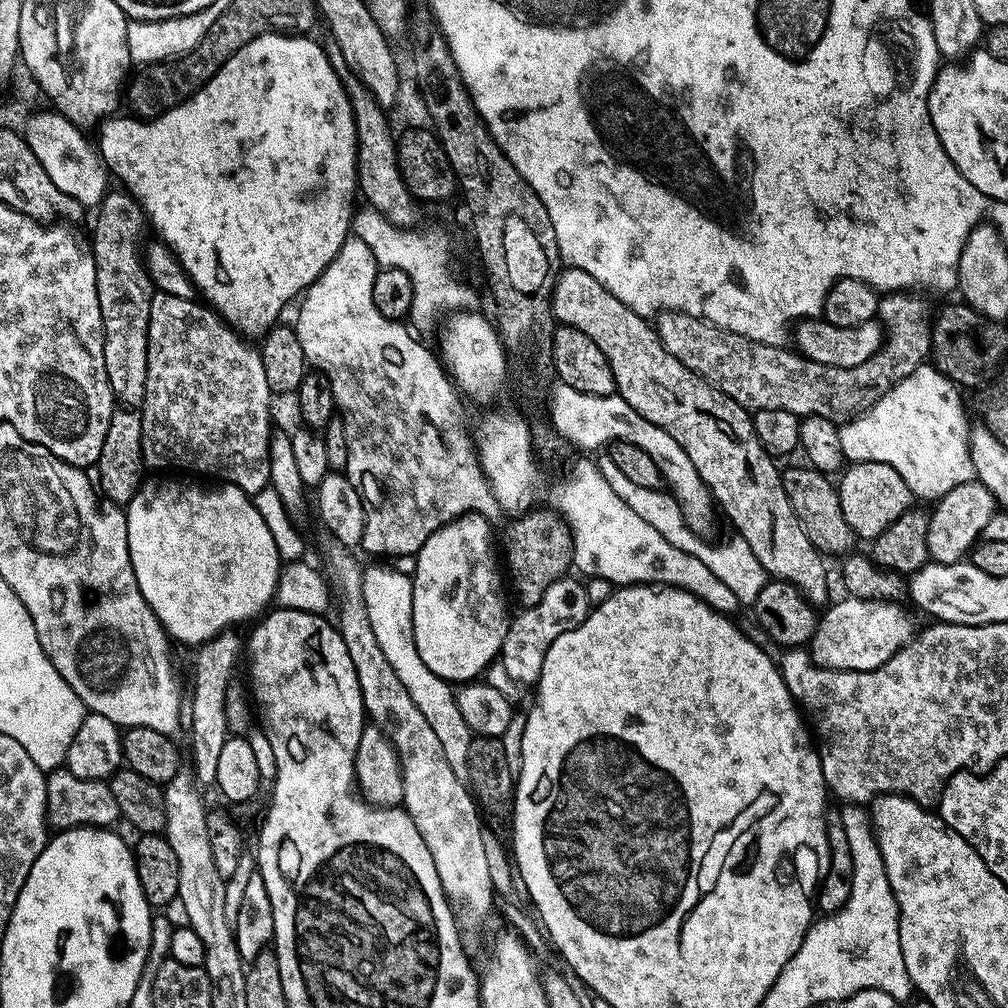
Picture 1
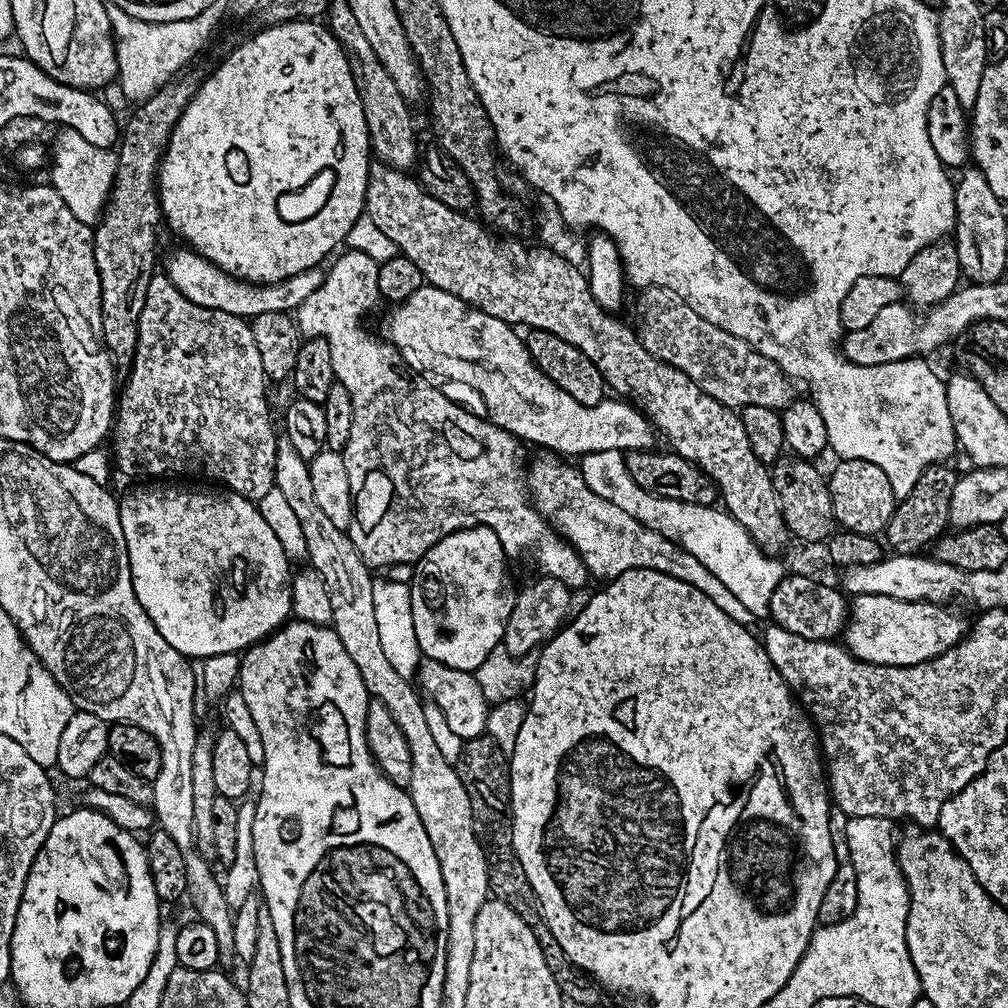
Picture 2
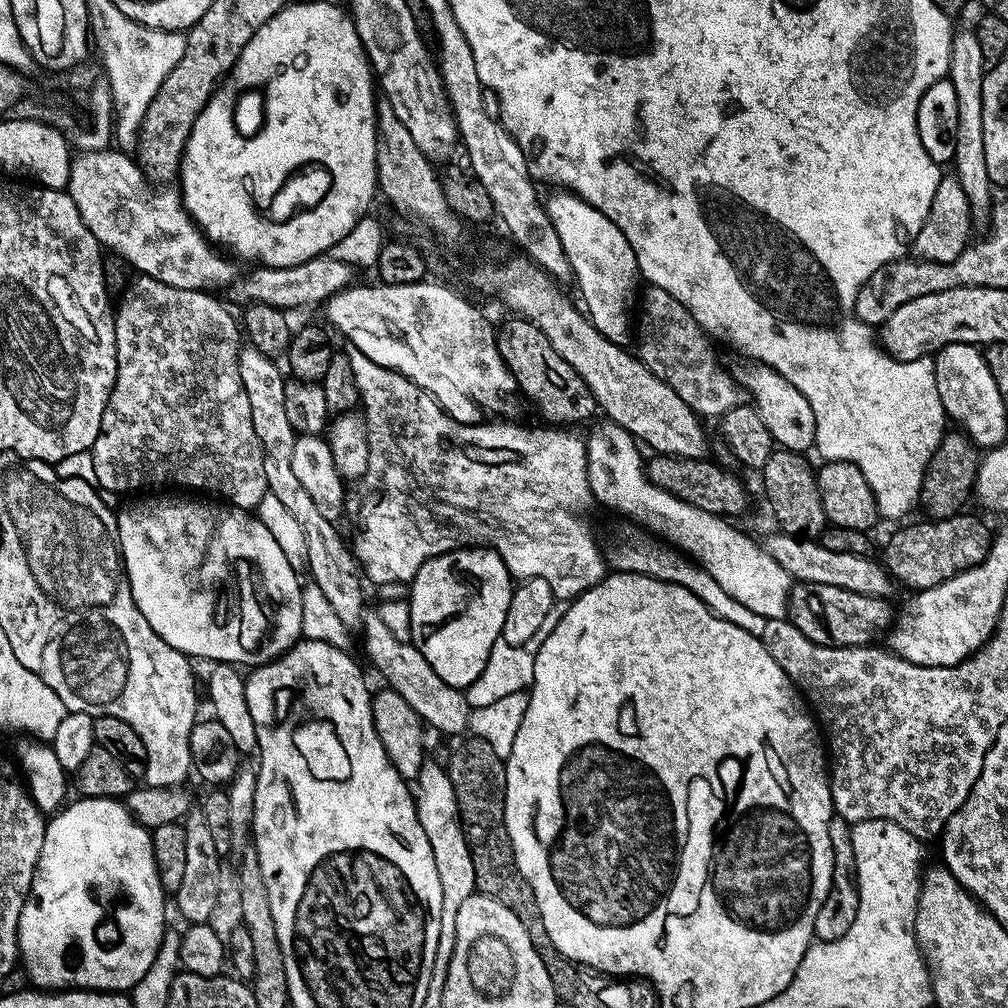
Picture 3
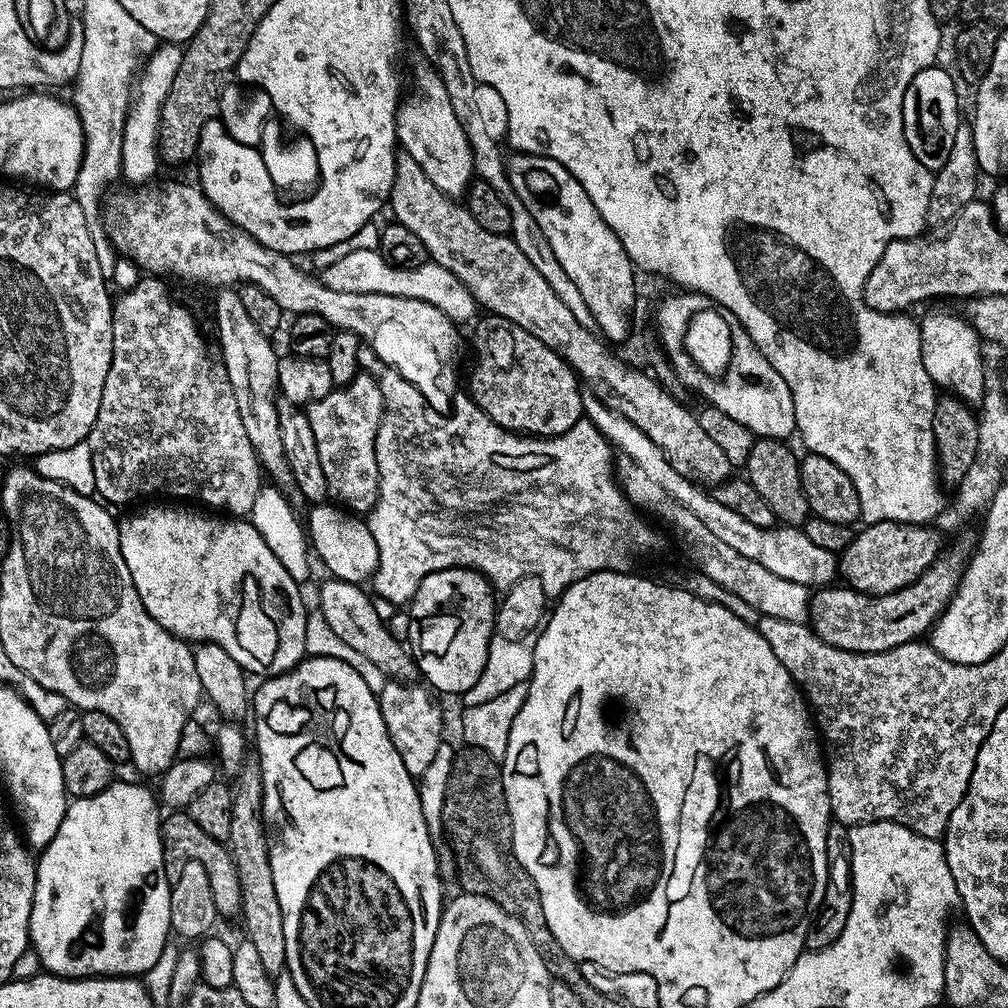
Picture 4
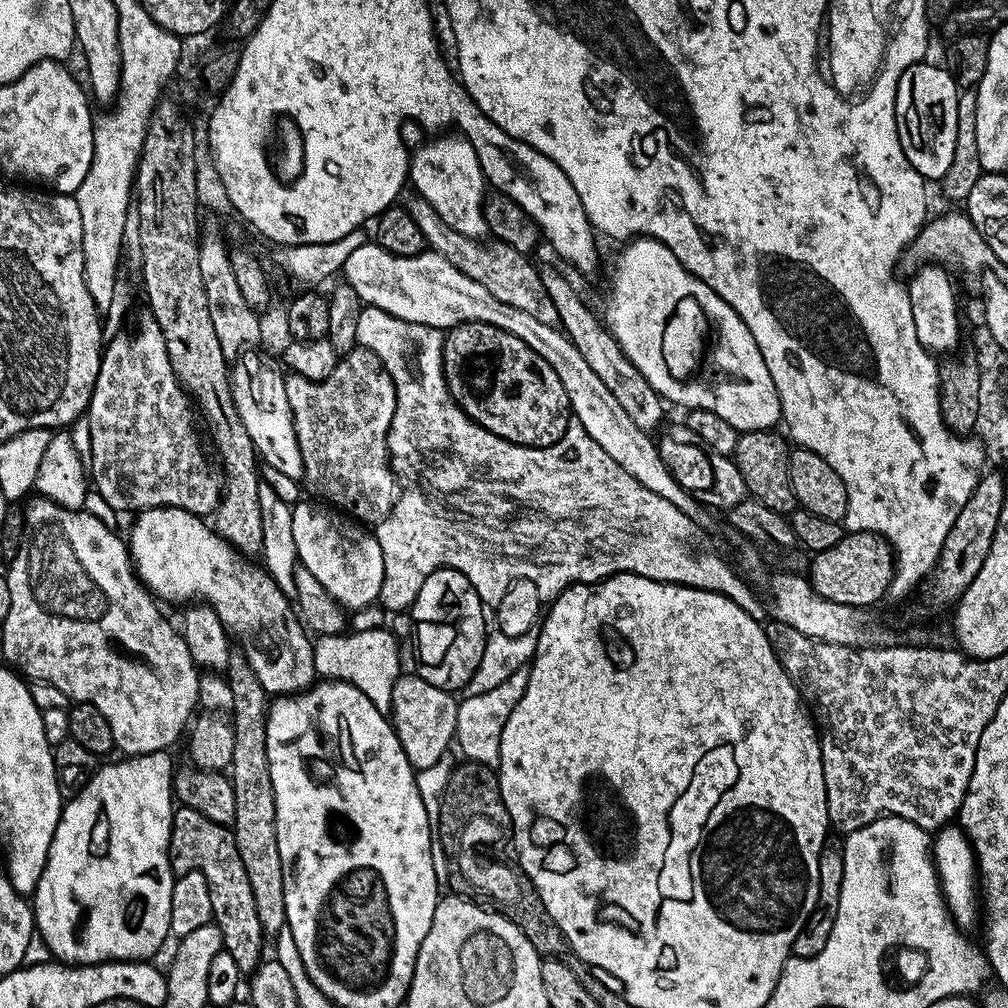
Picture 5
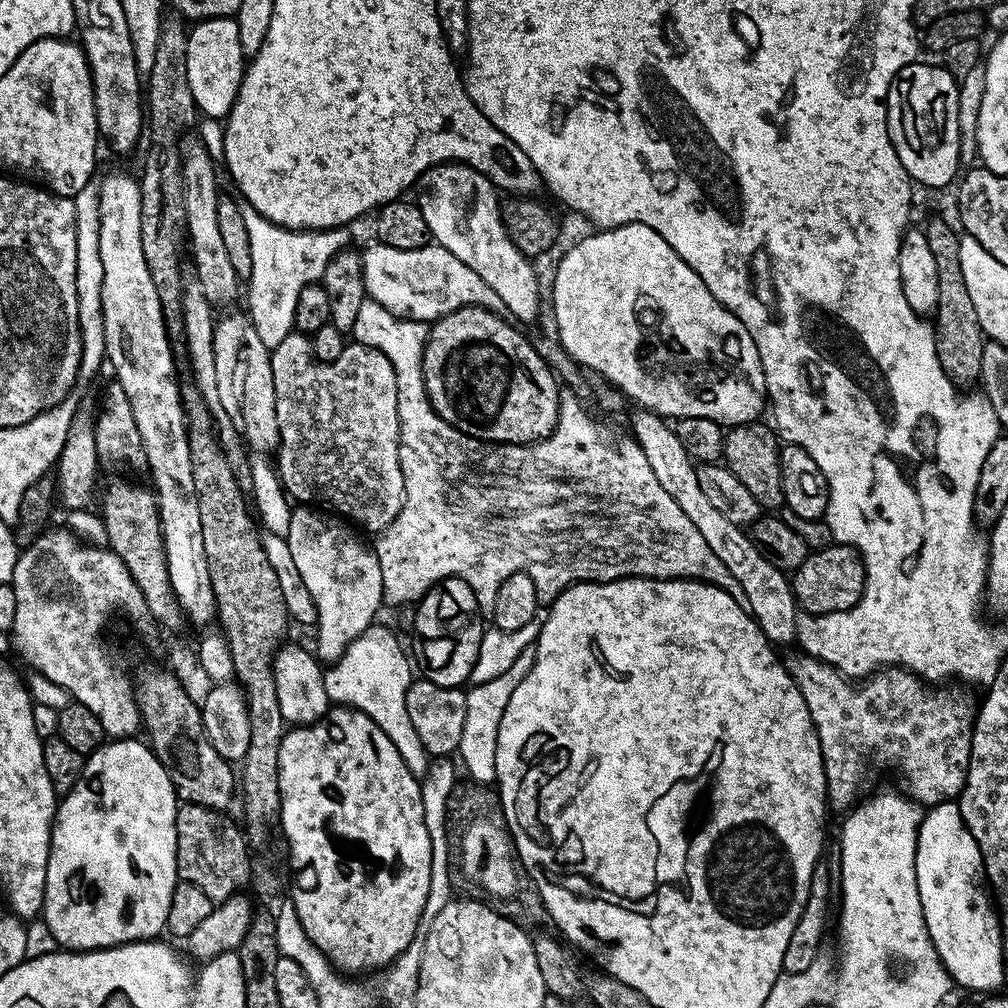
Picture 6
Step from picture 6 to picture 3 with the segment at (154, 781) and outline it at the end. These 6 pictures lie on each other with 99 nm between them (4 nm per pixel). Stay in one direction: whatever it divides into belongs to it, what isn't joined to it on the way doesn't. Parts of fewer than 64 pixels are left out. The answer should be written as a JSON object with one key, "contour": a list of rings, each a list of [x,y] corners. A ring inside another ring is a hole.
{"contour":[[[103,796],[102,798],[76,798],[72,805],[61,807],[47,821],[44,830],[44,841],[40,857],[36,863],[36,872],[32,875],[32,889],[28,891],[28,897],[24,899],[22,914],[18,922],[18,956],[22,961],[22,967],[28,972],[28,979],[40,990],[91,990],[94,992],[127,993],[135,988],[136,983],[150,970],[154,962],[156,952],[160,948],[160,942],[164,938],[166,925],[164,925],[164,899],[166,893],[160,884],[156,859],[152,849],[152,834],[132,817],[127,803],[116,798]]]}

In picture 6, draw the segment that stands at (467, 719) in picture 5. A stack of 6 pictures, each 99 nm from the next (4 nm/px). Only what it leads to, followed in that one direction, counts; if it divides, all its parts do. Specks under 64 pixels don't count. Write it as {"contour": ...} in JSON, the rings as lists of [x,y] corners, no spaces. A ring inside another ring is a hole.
{"contour":[[[536,644],[526,646],[518,655],[518,659],[502,676],[498,676],[490,682],[473,686],[465,693],[467,698],[465,725],[462,726],[462,737],[456,752],[458,756],[461,756],[471,775],[469,777],[475,783],[489,785],[495,781],[498,727],[501,725],[502,714],[505,713],[506,705],[510,702],[514,690],[530,672],[530,666],[534,664],[536,657]]]}

